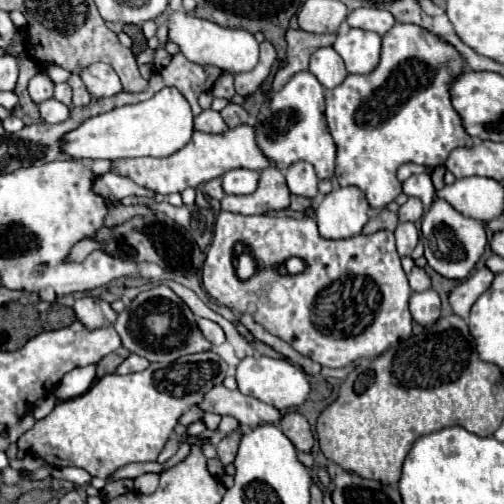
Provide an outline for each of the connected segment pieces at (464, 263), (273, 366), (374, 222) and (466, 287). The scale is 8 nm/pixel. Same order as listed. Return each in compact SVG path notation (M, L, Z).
M435 198L431 208L421 220L421 242L425 248L425 258L429 266L439 272L445 278L453 280L463 280L469 276L469 272L475 268L479 258L485 252L487 246L487 236L485 236L485 226L479 220L465 218L461 216L449 202L443 198Z
M267 356L243 358L237 366L237 384L239 384L239 392L243 392L245 396L253 396L265 404L275 406L277 410L299 408L309 396L309 382L301 368L297 368L287 360L275 360Z
M381 210L377 216L373 216L365 228L363 228L363 234L373 234L377 230L395 230L399 224L397 220L397 214L395 212L389 212L389 210Z
M479 268L467 280L459 282L449 292L449 304L451 304L453 312L467 320L469 312L471 312L471 306L491 286L491 282L493 282L493 272L487 270L487 268Z

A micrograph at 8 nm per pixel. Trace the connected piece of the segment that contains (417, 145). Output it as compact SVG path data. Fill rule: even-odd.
M397 24L383 36L381 66L365 76L349 74L339 86L325 92L325 118L333 140L337 142L335 180L339 186L357 186L371 208L385 208L399 196L399 180L395 176L401 164L425 164L431 170L443 164L451 150L473 146L473 138L461 130L461 118L449 102L449 82L461 74L463 58L453 46L441 42L433 32L413 24Z

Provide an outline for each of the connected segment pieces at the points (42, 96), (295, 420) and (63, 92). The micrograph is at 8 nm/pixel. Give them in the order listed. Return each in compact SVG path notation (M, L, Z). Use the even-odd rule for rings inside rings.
M39 72L37 76L33 76L33 78L29 80L27 90L29 90L29 96L31 96L31 100L33 100L35 104L41 104L41 102L53 98L53 82L51 82L51 80L47 78L47 74L43 74L43 72Z
M287 412L281 418L279 426L281 426L283 434L293 442L293 446L299 452L309 452L311 450L311 446L313 446L313 434L311 434L311 426L309 426L309 422L305 420L303 414L299 414L299 412Z
M67 82L55 86L55 100L59 100L59 102L71 106L71 96L73 96L73 94L71 94L71 88L69 88Z

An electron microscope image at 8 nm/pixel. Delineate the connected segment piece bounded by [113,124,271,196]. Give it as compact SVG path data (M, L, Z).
M241 124L237 128L231 128L223 134L203 134L193 132L191 140L175 154L167 158L123 158L113 162L115 172L121 176L131 178L135 184L149 188L159 194L171 194L171 192L183 192L187 186L201 186L229 170L235 168L247 168L261 172L263 168L271 166L271 160L261 152L261 148L255 142L255 128L249 124Z

